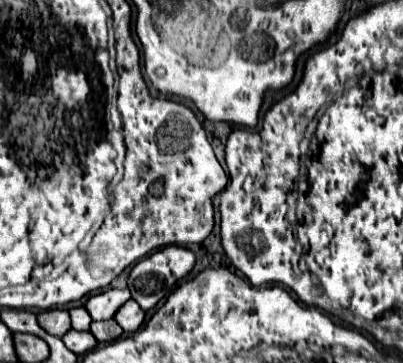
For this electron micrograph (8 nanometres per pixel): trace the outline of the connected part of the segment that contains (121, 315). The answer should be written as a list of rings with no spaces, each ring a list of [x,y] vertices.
[[[130,299],[116,311],[114,319],[126,333],[134,333],[140,329],[140,325],[144,321],[144,311],[140,309],[140,305],[134,299]]]

